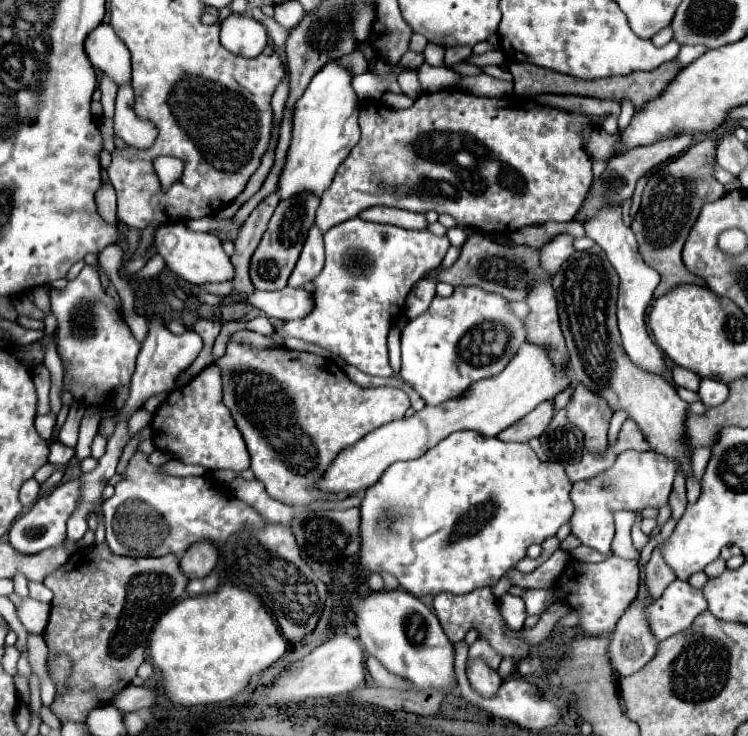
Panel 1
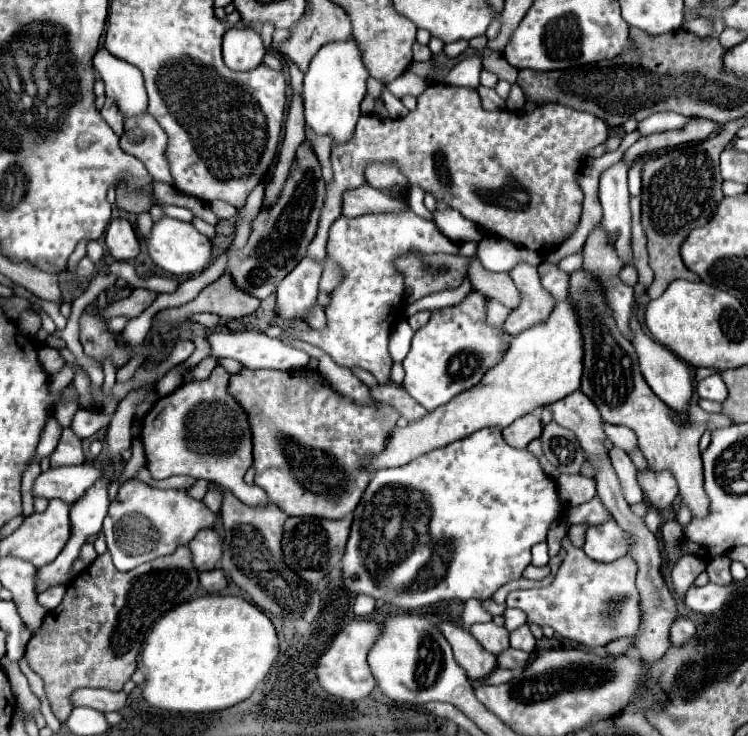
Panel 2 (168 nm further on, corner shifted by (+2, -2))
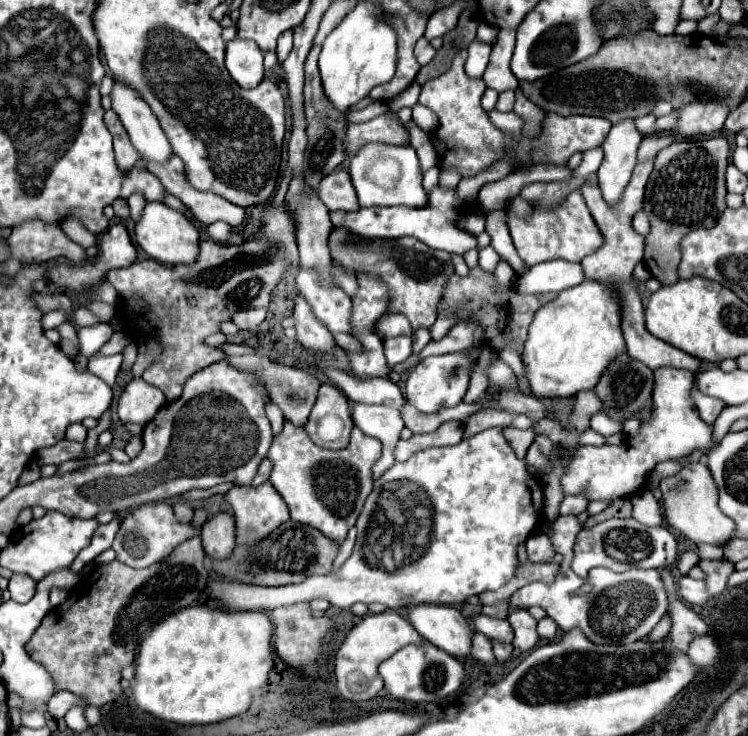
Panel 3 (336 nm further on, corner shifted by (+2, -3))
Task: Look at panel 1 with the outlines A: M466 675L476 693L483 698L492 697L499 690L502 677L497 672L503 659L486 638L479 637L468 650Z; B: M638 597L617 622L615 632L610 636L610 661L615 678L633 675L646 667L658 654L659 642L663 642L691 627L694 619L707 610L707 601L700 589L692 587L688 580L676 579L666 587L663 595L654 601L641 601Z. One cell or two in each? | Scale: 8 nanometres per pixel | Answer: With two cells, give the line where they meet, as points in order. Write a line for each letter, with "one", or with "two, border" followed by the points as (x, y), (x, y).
A: two, border (469, 658), (480, 657), (496, 670)
B: two, border (649, 601), (645, 609), (646, 619), (650, 631), (658, 642)

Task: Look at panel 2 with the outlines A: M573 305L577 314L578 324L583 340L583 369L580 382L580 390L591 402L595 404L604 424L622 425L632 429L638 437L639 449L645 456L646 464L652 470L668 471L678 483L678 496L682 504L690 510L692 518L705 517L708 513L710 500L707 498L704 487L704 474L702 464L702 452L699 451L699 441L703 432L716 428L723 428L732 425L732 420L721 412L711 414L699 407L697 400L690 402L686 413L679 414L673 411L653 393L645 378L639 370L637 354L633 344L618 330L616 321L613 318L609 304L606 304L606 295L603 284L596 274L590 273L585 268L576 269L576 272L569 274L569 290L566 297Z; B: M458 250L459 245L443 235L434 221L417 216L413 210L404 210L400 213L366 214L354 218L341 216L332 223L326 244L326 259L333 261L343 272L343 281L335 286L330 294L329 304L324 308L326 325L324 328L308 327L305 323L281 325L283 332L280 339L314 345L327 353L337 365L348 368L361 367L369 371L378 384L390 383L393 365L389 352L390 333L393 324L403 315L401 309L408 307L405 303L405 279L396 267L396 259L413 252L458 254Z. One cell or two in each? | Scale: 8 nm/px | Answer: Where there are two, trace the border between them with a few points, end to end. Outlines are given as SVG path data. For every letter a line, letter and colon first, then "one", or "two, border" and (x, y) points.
A: one
B: one

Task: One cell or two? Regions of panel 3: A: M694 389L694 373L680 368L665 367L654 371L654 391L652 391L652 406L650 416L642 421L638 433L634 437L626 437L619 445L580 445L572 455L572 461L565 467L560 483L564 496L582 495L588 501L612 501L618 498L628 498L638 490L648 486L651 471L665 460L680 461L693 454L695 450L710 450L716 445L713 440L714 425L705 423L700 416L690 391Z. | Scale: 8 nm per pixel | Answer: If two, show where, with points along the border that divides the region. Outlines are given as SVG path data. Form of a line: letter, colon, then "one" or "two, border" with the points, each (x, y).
A: one

